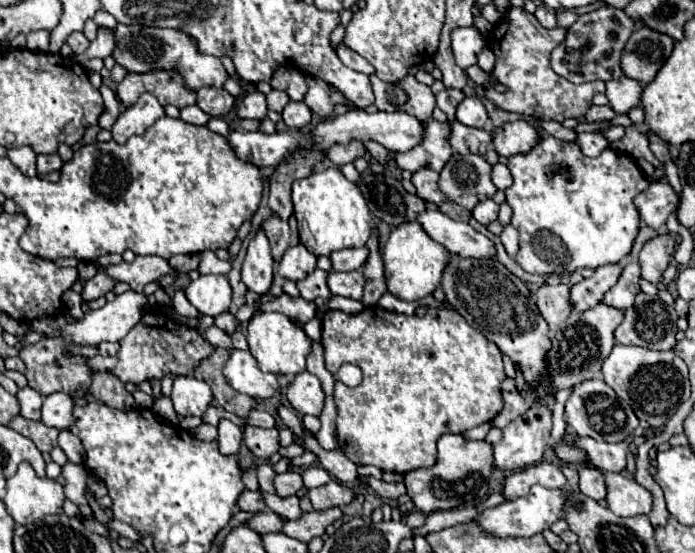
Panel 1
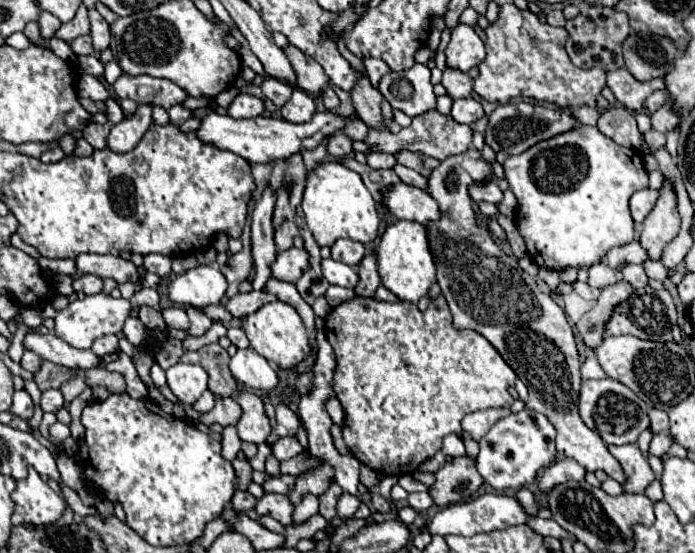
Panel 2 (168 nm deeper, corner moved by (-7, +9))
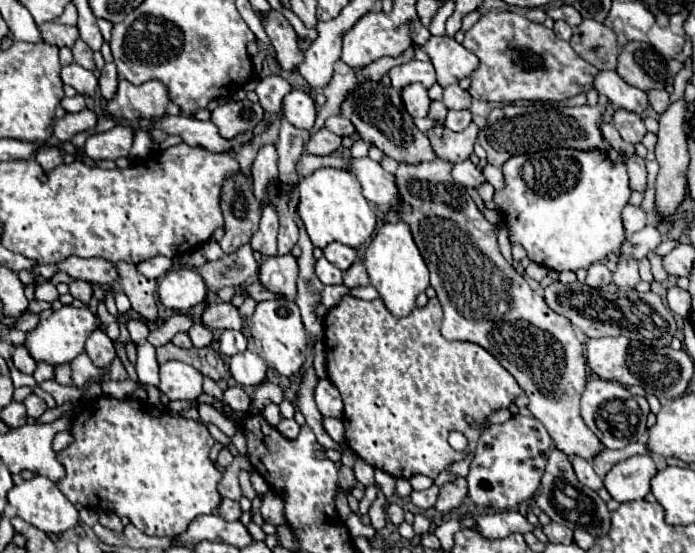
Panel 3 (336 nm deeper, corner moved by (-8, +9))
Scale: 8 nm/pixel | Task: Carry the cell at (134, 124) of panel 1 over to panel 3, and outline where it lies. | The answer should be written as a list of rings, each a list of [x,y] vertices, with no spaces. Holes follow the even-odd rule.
[[[116,125],[106,133],[90,135],[84,143],[84,153],[92,161],[102,161],[102,159],[116,161],[118,157],[128,157],[132,141],[134,141],[132,127]]]

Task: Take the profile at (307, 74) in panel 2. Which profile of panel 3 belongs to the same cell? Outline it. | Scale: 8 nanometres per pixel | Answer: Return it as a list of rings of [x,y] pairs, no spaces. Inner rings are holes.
[[[272,9],[262,17],[262,25],[266,29],[266,35],[272,39],[272,47],[276,51],[276,59],[282,65],[282,69],[286,71],[296,69],[300,65],[300,59],[304,57],[300,55],[300,49],[296,47],[298,35],[288,23],[288,19],[282,13]]]

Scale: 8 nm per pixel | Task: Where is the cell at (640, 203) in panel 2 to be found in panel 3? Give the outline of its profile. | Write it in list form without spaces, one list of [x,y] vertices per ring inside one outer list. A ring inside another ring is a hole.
[[[626,205],[624,211],[622,211],[622,225],[626,229],[626,235],[640,231],[646,225],[646,213],[642,211],[642,207]]]

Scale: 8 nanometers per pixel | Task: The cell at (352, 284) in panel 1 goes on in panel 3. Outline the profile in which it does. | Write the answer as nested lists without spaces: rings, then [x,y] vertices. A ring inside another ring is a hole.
[[[324,257],[316,261],[314,271],[324,285],[340,285],[342,277],[344,277],[344,273],[338,267],[332,267],[332,263],[328,263]]]

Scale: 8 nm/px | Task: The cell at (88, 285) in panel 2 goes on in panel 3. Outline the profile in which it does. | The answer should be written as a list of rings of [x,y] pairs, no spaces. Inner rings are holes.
[[[72,281],[68,287],[70,287],[70,295],[74,299],[82,301],[84,305],[92,299],[92,285],[90,283],[86,283],[86,281]]]

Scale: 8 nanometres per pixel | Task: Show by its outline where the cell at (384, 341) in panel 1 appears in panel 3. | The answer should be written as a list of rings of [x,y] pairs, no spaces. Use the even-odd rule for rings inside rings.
[[[342,297],[342,301],[332,307],[326,317],[324,317],[324,347],[326,347],[326,373],[328,373],[328,379],[336,385],[336,389],[340,391],[342,395],[342,401],[344,401],[344,427],[346,427],[346,443],[348,447],[360,457],[364,459],[368,465],[376,467],[376,469],[382,469],[386,473],[390,473],[392,477],[396,479],[410,479],[412,475],[416,473],[422,473],[422,475],[428,475],[432,479],[438,477],[440,471],[444,471],[450,463],[454,461],[460,461],[460,459],[466,459],[474,449],[476,449],[476,443],[478,443],[478,437],[482,435],[482,423],[488,421],[488,417],[498,411],[498,409],[508,409],[514,399],[518,395],[522,395],[522,389],[520,385],[516,383],[516,379],[488,353],[484,351],[480,345],[474,345],[474,343],[462,343],[462,341],[446,341],[442,335],[440,335],[440,319],[442,319],[442,307],[440,307],[440,301],[434,297],[426,303],[426,307],[416,307],[408,317],[394,317],[382,303],[382,299],[374,299],[374,301],[362,301],[362,299],[356,299],[356,297]],[[464,415],[470,415],[474,419],[474,423],[478,427],[472,427],[464,421]],[[450,431],[462,431],[468,439],[468,449],[464,449],[462,453],[454,451],[450,445],[448,445],[448,433]]]

